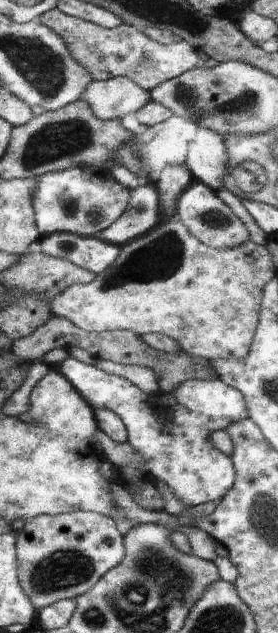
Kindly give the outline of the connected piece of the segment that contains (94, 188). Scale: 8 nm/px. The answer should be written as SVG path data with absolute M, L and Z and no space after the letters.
M72 167L36 177L33 190L35 223L40 236L72 233L98 237L128 208L131 190L122 186L110 171L98 167Z

